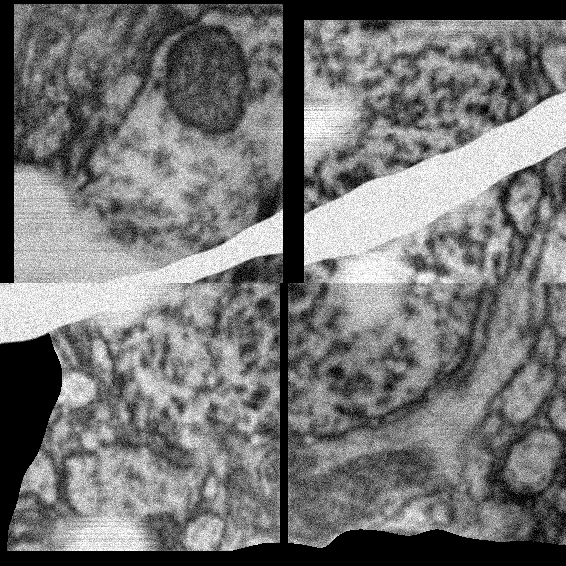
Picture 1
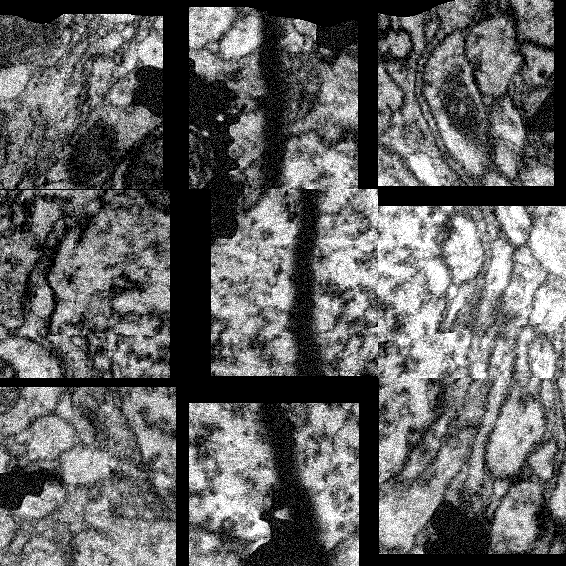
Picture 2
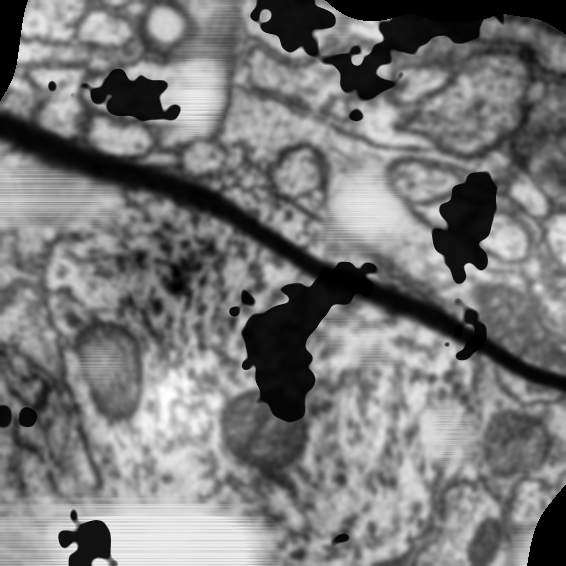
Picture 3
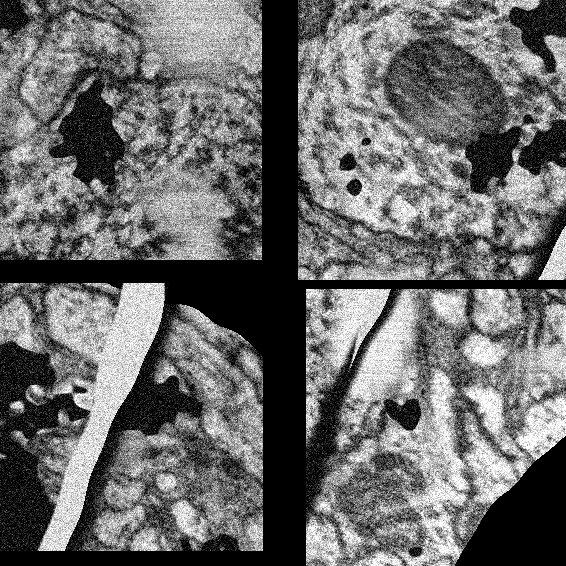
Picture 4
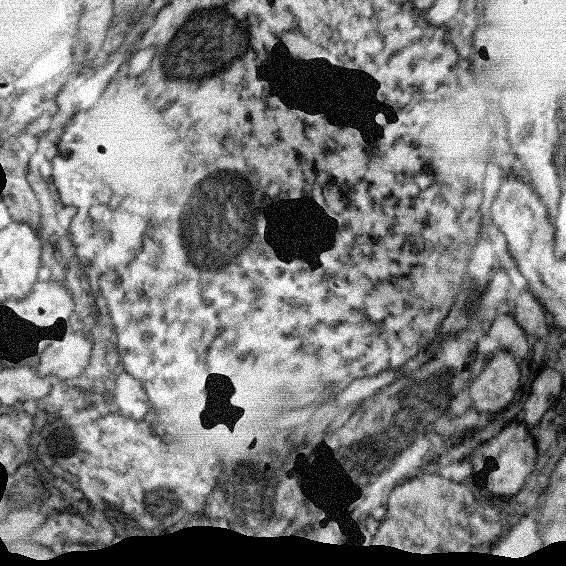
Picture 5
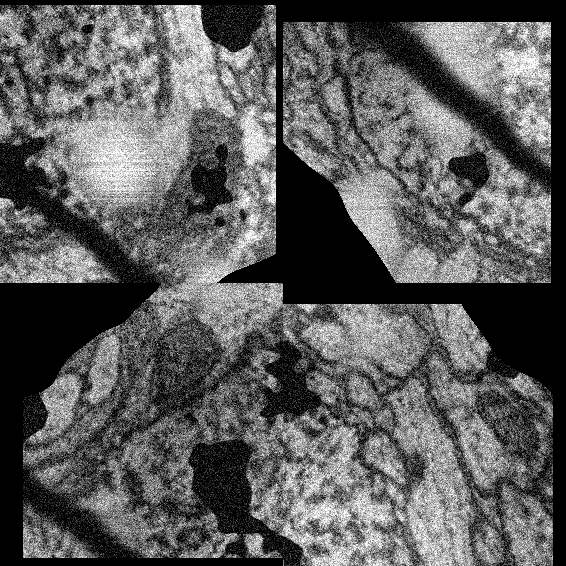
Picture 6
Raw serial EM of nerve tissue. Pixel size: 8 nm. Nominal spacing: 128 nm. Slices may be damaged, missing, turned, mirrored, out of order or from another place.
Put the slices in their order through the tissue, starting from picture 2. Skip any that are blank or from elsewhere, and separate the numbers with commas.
2, 1, 6, 3, 5, 4

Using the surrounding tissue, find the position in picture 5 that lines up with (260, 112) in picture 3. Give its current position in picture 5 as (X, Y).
(553, 113)

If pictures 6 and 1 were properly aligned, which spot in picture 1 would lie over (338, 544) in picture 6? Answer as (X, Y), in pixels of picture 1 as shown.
(438, 269)

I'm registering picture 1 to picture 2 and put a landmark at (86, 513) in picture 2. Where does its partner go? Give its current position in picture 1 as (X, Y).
(79, 435)

